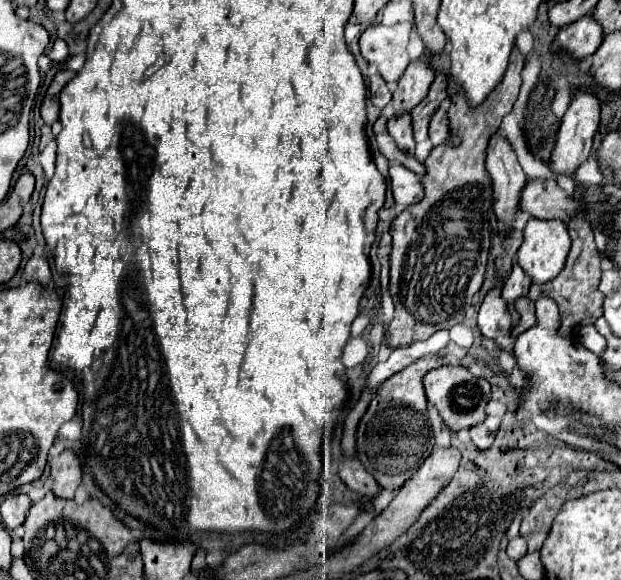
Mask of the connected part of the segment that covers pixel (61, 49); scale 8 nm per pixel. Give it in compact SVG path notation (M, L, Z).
M57 40L55 44L53 44L53 50L49 52L49 58L53 60L53 62L63 62L65 58L69 58L69 52L67 52L67 46L61 42L61 40Z

